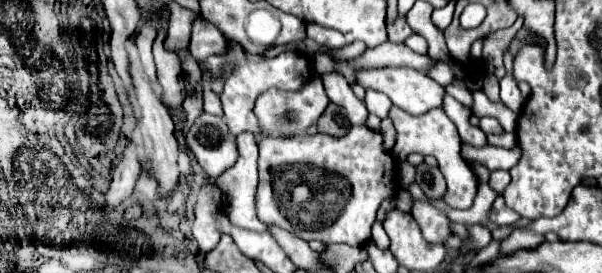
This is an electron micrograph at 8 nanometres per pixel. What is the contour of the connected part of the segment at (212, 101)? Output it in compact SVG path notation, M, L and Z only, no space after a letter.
M203 73L203 87L205 87L205 111L211 111L213 115L223 117L221 101L219 101L219 97L211 91L211 79L209 79L205 73Z

